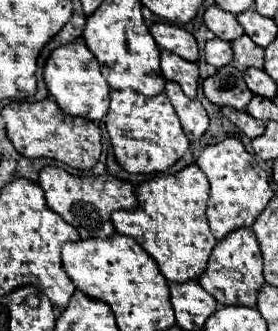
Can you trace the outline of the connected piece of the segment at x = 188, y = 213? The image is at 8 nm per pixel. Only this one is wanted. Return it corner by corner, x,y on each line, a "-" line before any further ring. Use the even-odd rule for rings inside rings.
189,164
177,174
141,182
135,194
139,200
135,210
119,210
111,216
115,230
135,238
157,262
161,274
169,282
197,280
205,272
209,256
217,244
205,216
209,198
207,176
197,164

